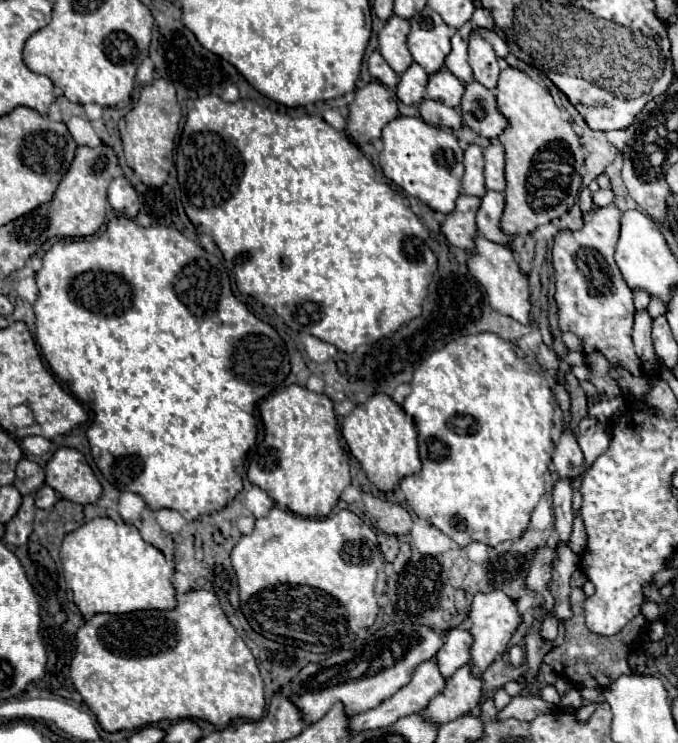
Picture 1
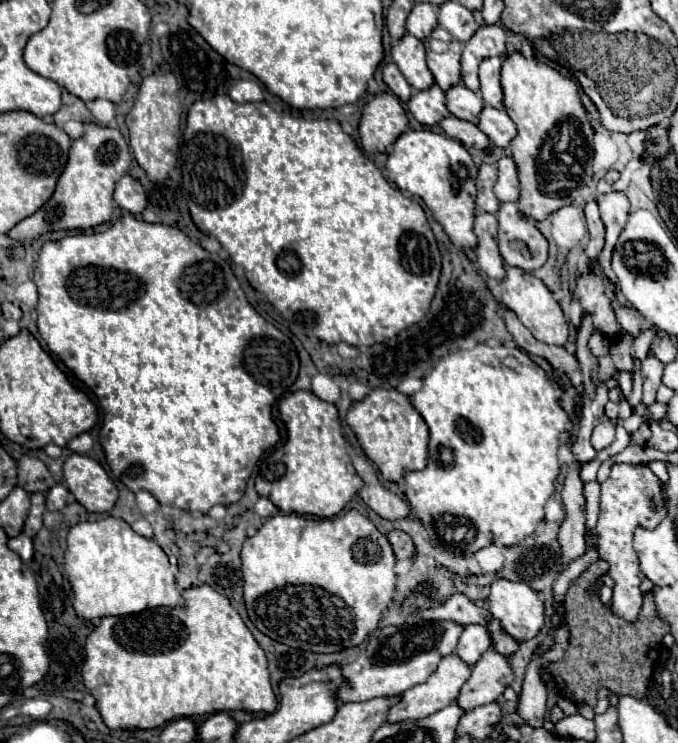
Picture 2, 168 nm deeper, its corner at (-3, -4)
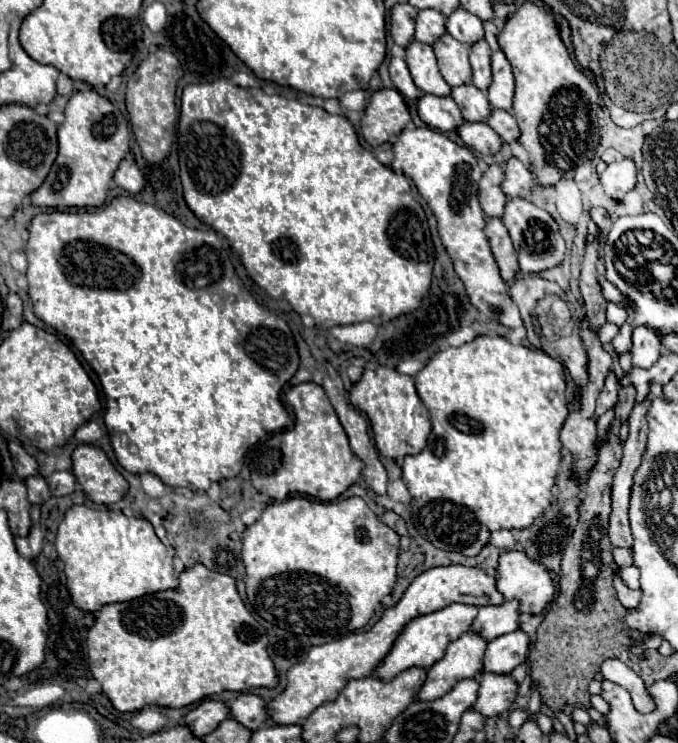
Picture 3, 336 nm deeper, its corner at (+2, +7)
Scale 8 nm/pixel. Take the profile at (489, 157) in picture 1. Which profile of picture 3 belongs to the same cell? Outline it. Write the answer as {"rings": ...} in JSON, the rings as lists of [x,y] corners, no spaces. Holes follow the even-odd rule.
{"rings":[[[511,158],[505,164],[505,182],[501,184],[505,196],[507,198],[527,198],[533,186],[535,186],[533,174],[517,158]]]}

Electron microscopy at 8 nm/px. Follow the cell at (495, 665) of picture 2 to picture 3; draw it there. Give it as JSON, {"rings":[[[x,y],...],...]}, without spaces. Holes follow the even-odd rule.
{"rings":[[[523,630],[503,634],[489,642],[485,650],[485,668],[483,672],[507,674],[521,662],[525,662],[529,650],[529,636]]]}

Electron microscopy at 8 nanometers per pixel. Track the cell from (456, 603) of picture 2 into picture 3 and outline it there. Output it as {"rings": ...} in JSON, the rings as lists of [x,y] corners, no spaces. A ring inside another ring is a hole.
{"rings":[[[451,564],[451,566],[439,566],[425,570],[419,574],[411,586],[405,590],[401,602],[393,608],[387,608],[381,620],[369,630],[369,632],[355,632],[345,638],[339,638],[329,644],[313,646],[307,654],[307,658],[299,664],[295,664],[287,672],[287,688],[281,696],[269,702],[269,716],[277,724],[301,724],[315,708],[321,704],[335,700],[337,692],[351,680],[351,678],[365,678],[371,676],[377,666],[383,662],[383,658],[389,654],[393,642],[401,634],[401,630],[417,616],[437,612],[453,602],[461,604],[473,604],[473,606],[487,606],[487,604],[501,604],[505,598],[497,590],[497,576],[487,574],[481,568],[467,568],[463,564]]]}

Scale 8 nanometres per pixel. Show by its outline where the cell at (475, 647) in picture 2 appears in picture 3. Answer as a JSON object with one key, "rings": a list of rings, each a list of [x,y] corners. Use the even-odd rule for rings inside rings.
{"rings":[[[507,600],[499,606],[483,606],[471,626],[473,632],[481,634],[485,640],[495,640],[497,636],[515,632],[519,628],[519,600]]]}

